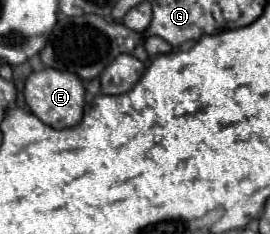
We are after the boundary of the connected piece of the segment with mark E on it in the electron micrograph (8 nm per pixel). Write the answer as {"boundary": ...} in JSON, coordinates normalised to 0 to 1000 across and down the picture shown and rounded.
{"boundary":[[[156,295],[126,303],[96,338],[89,415],[111,457],[111,474],[156,509],[170,534],[193,534],[200,551],[267,543],[304,517],[311,474],[311,355],[296,329],[274,329],[274,312],[215,312],[215,295]]]}

